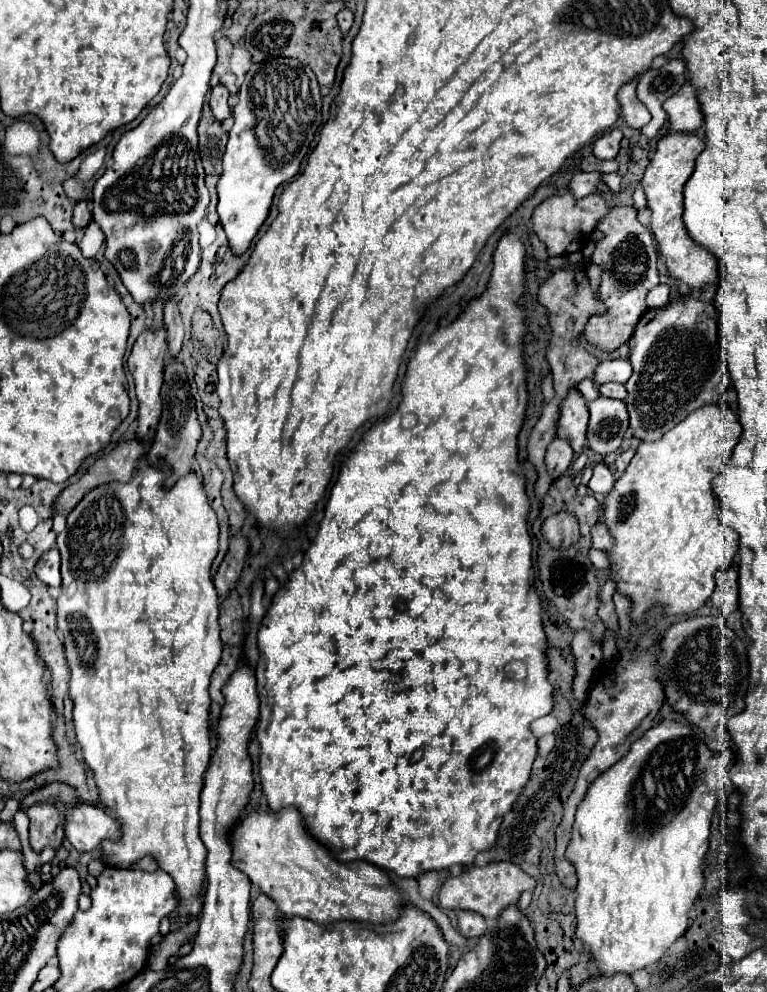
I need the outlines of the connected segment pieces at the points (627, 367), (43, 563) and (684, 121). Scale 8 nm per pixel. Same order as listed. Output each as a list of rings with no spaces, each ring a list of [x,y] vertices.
[[[610,359],[610,361],[604,361],[604,363],[600,363],[600,365],[596,367],[594,383],[596,383],[596,385],[610,383],[610,381],[626,383],[630,375],[632,375],[632,365],[630,365],[630,361]]]
[[[50,549],[42,553],[36,563],[36,575],[50,587],[60,587],[60,553],[58,549]]]
[[[686,81],[684,87],[664,103],[664,109],[670,117],[672,131],[700,131],[704,125],[698,89],[690,81]]]

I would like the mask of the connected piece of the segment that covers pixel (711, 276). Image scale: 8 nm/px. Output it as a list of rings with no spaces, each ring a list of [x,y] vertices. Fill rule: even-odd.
[[[668,133],[658,141],[656,153],[650,159],[650,165],[646,167],[646,173],[642,177],[642,189],[648,199],[648,207],[652,211],[650,217],[650,229],[654,239],[660,245],[662,255],[666,257],[668,273],[684,281],[690,289],[698,291],[706,283],[718,283],[718,259],[712,255],[706,247],[698,245],[686,231],[682,223],[682,185],[690,179],[694,171],[696,157],[704,151],[704,137],[698,133]]]

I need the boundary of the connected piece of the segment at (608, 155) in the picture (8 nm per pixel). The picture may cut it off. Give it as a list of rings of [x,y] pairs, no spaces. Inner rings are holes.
[[[620,129],[606,131],[600,139],[594,141],[594,155],[598,159],[614,159],[620,151],[620,141],[622,141]]]

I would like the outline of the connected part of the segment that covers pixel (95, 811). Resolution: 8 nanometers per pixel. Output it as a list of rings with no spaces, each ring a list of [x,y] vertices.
[[[74,803],[66,809],[66,839],[78,851],[94,851],[100,841],[120,841],[122,829],[118,819],[110,817],[98,805]]]

